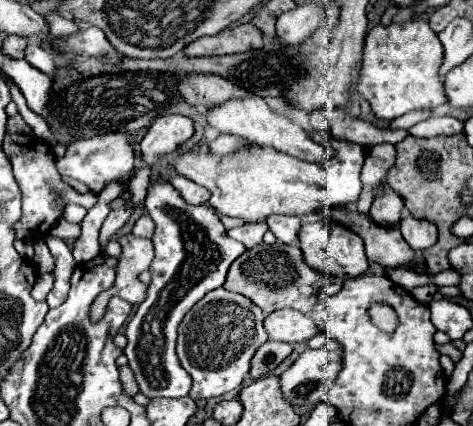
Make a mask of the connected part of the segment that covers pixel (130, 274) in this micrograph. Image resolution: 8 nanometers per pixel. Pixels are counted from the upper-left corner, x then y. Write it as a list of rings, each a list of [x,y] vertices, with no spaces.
[[[128,233],[128,235],[122,235],[118,243],[122,245],[122,253],[116,265],[116,281],[114,281],[114,287],[106,291],[106,297],[118,295],[130,301],[132,305],[140,305],[146,299],[148,285],[142,283],[138,275],[150,269],[150,263],[154,259],[152,241]]]

